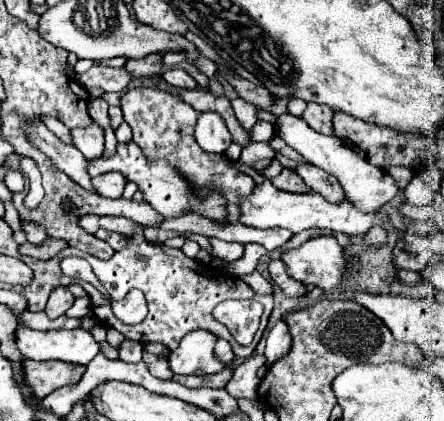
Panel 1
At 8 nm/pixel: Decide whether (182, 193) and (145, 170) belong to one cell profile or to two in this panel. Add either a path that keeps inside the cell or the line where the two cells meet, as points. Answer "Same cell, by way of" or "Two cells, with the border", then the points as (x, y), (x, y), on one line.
Same cell, by way of (146, 173)

